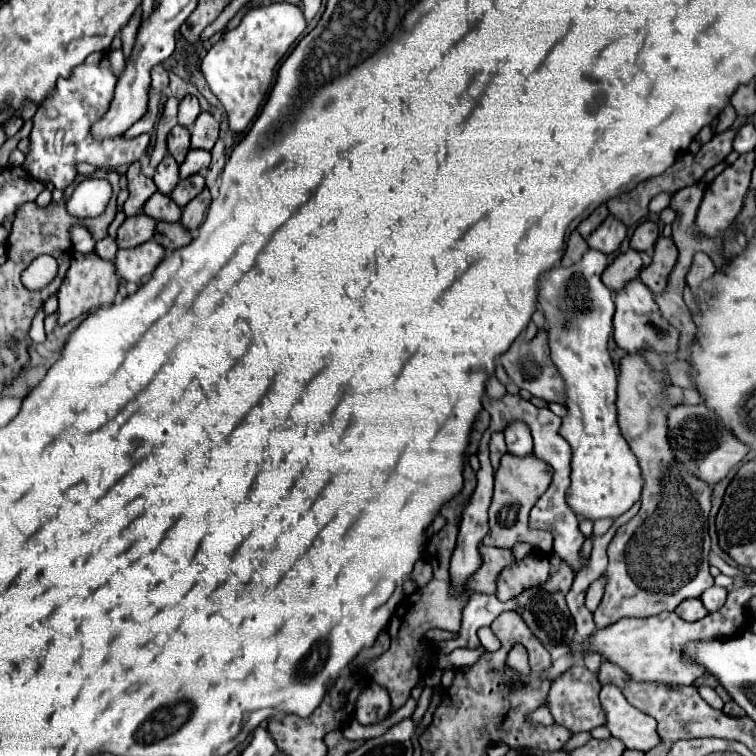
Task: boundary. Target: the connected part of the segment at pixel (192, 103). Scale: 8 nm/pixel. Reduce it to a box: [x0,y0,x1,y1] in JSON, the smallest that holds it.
[179,95,201,127]

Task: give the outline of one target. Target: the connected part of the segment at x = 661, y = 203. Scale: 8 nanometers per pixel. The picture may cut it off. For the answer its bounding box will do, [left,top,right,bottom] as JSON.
[649,193,671,213]

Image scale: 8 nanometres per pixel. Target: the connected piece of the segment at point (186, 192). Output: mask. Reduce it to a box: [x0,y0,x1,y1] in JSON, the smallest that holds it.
[171,175,205,209]

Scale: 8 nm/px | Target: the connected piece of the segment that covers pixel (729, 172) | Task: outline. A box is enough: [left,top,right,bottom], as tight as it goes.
[695,153,755,237]

